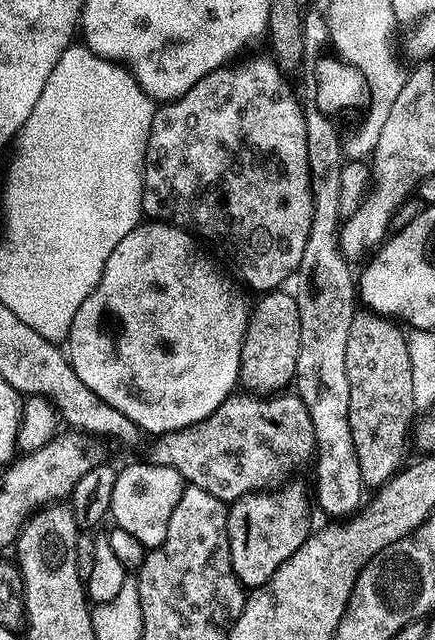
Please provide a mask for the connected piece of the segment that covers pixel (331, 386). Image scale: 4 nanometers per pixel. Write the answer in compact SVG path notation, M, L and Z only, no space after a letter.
M313 94L308 95L302 108L314 210L304 255L301 256L301 264L295 273L295 295L301 319L295 392L313 420L316 446L313 455L315 498L325 513L335 517L332 519L347 520L364 505L365 487L349 428L349 383L345 369L349 328L357 313L355 276L354 273L351 274L348 266L350 263L339 244L339 228L343 216L340 208L341 172L345 155L341 134L338 134L333 122L335 120L319 108L317 98Z

